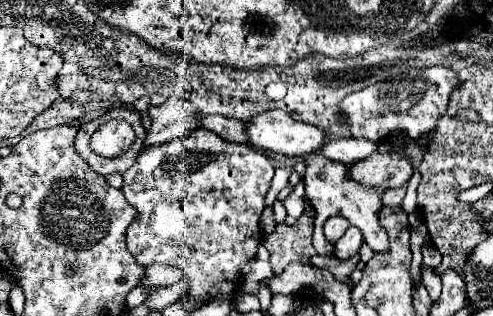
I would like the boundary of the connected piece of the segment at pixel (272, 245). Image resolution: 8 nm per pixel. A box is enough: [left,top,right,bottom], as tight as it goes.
[261,203,317,275]

